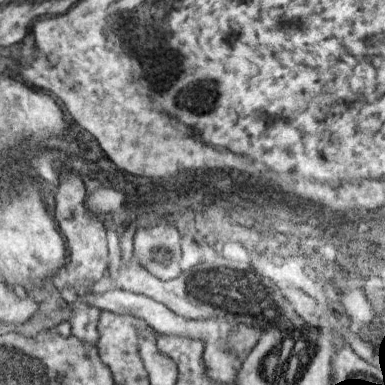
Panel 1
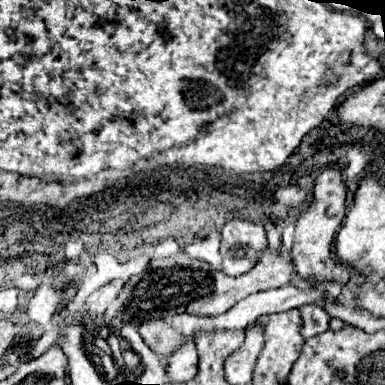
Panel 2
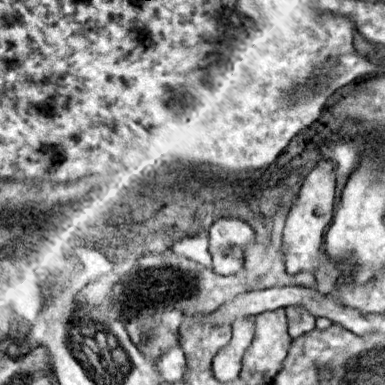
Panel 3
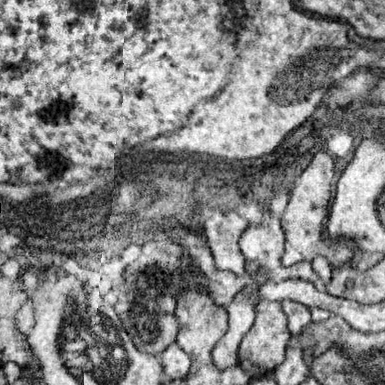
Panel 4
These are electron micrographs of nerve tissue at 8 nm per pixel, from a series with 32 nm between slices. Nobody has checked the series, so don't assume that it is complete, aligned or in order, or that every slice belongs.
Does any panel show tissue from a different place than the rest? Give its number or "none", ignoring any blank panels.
none

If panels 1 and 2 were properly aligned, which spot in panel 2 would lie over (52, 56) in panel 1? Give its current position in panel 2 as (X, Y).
(346, 52)

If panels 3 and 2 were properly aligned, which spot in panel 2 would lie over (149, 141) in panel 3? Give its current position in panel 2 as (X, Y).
(166, 132)

